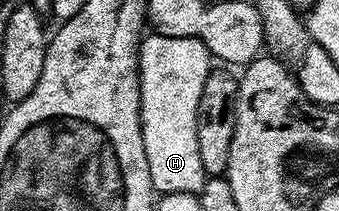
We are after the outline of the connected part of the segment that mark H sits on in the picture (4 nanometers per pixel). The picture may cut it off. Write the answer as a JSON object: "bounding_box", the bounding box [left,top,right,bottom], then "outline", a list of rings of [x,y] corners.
{"bounding_box":[140,32,214,195],"outline":[[[152,32],[140,43],[140,127],[146,164],[150,164],[152,189],[157,195],[199,195],[200,189],[204,187],[206,175],[202,168],[202,156],[198,156],[196,117],[200,111],[202,88],[213,66],[214,59],[200,38],[162,36]]]}

